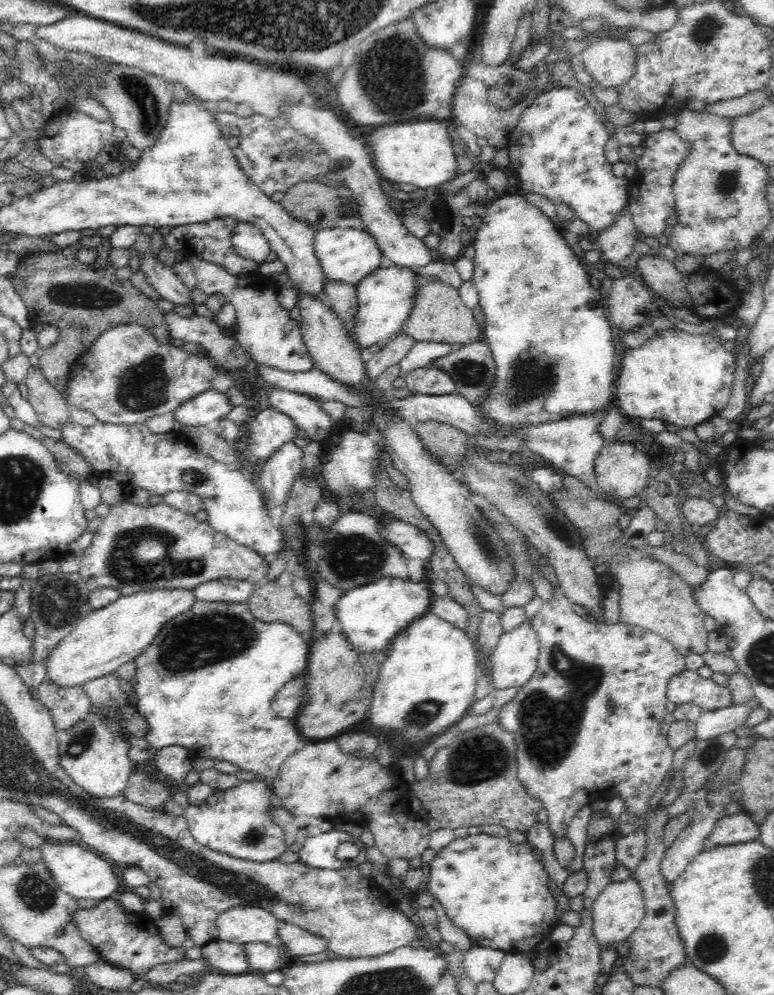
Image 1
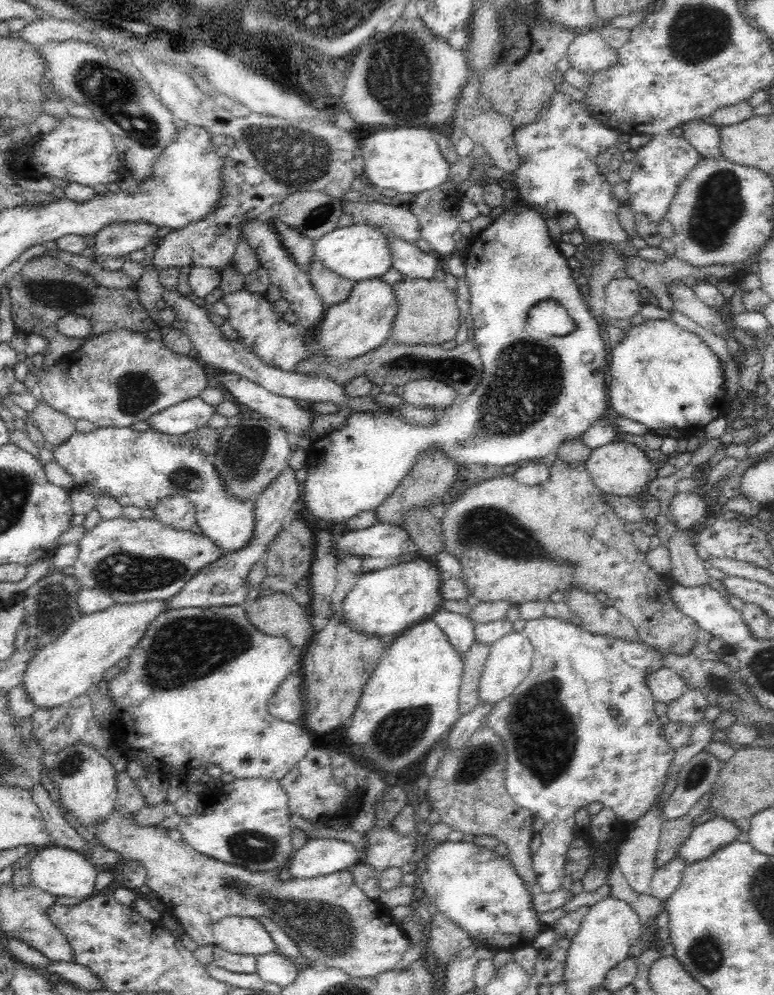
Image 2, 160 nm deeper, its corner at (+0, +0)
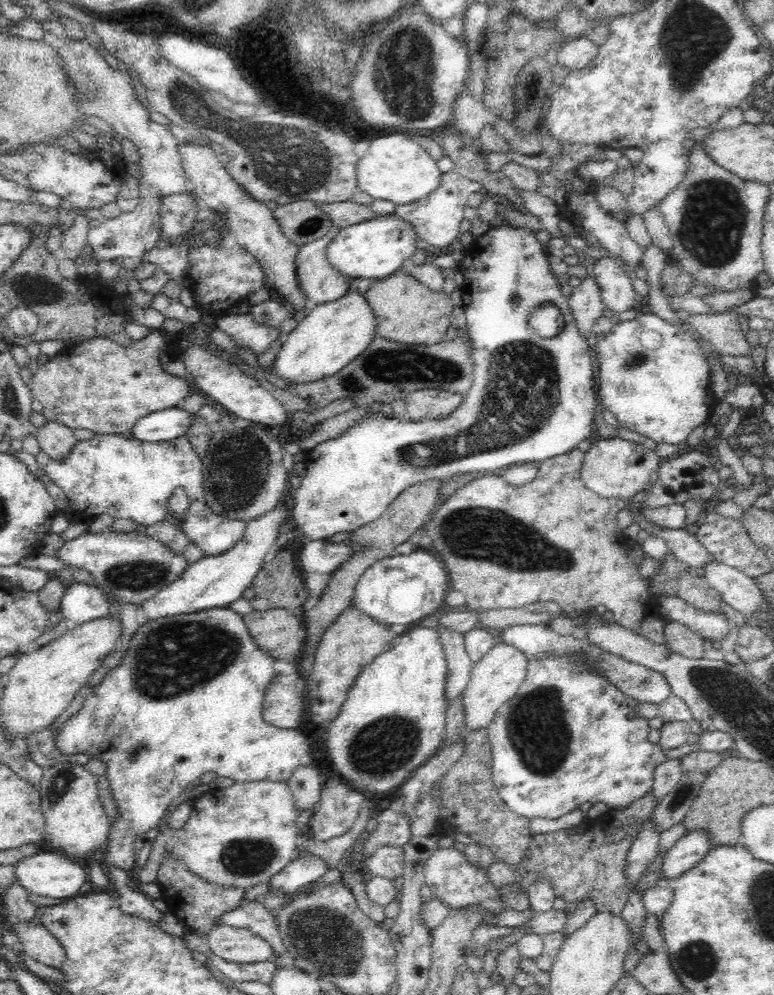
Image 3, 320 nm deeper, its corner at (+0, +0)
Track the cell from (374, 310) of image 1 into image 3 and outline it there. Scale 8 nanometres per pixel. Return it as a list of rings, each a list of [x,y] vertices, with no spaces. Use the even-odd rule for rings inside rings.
[[[354,291],[338,300],[312,305],[310,312],[287,334],[268,372],[294,384],[308,384],[334,376],[363,353],[376,335],[376,328],[377,315],[362,292]]]

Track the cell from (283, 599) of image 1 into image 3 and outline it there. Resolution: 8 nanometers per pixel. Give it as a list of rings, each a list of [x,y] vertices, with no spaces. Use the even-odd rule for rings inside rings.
[[[280,608],[266,611],[253,610],[244,616],[245,627],[258,648],[269,652],[269,655],[275,660],[293,662],[299,662],[305,648],[304,619],[304,617],[294,616],[293,611]]]

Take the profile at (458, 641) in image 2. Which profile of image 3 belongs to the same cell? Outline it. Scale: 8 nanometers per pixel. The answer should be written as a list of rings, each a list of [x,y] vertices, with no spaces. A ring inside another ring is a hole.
[[[440,626],[438,632],[447,662],[445,697],[450,703],[460,697],[467,688],[475,662],[470,660],[466,652],[463,634],[445,626]]]

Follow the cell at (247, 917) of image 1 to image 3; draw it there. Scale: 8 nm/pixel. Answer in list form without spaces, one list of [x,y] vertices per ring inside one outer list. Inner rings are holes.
[[[216,924],[206,938],[210,952],[224,958],[226,962],[246,964],[264,962],[275,957],[269,942],[247,928]]]

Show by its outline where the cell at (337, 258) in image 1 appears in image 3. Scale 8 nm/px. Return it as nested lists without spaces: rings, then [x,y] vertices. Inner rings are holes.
[[[374,218],[368,222],[339,229],[326,248],[326,259],[330,264],[351,278],[373,278],[379,281],[389,277],[415,252],[418,252],[418,231],[414,225],[402,218]]]

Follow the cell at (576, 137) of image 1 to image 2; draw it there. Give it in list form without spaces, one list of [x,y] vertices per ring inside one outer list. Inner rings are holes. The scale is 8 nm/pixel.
[[[555,92],[553,98],[546,106],[546,114],[538,121],[530,122],[527,126],[519,127],[513,135],[517,153],[520,157],[518,170],[512,172],[519,188],[521,198],[529,206],[537,208],[542,213],[562,214],[570,213],[577,218],[577,228],[584,236],[594,238],[599,242],[613,242],[614,244],[624,244],[628,239],[628,234],[620,225],[618,219],[618,208],[622,205],[612,196],[612,183],[608,182],[597,170],[597,156],[610,148],[618,146],[620,131],[602,126],[594,121],[588,112],[584,112],[580,104],[573,100],[568,94]]]

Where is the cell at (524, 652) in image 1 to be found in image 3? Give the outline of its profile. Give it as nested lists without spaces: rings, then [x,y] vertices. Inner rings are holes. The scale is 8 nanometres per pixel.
[[[503,642],[494,645],[478,662],[475,662],[467,688],[461,696],[468,732],[486,730],[496,710],[517,696],[517,691],[526,677],[527,664],[528,658],[521,650]]]

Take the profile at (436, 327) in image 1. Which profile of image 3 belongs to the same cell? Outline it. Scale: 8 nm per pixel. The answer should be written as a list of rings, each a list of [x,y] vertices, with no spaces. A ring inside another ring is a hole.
[[[400,272],[374,282],[363,295],[377,315],[376,335],[399,343],[428,346],[445,340],[454,305],[450,294],[443,290],[430,290],[414,276]]]

